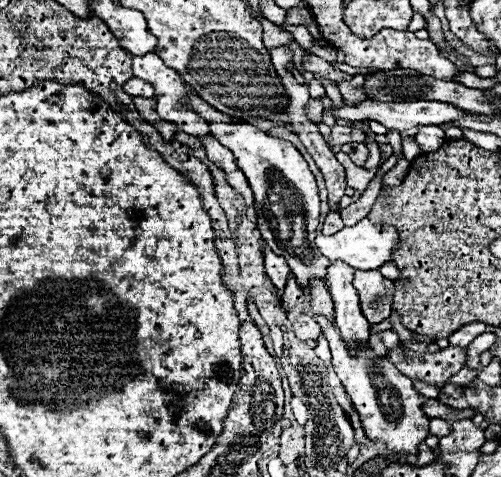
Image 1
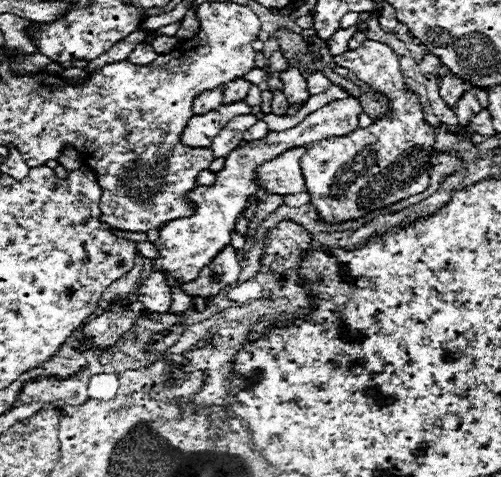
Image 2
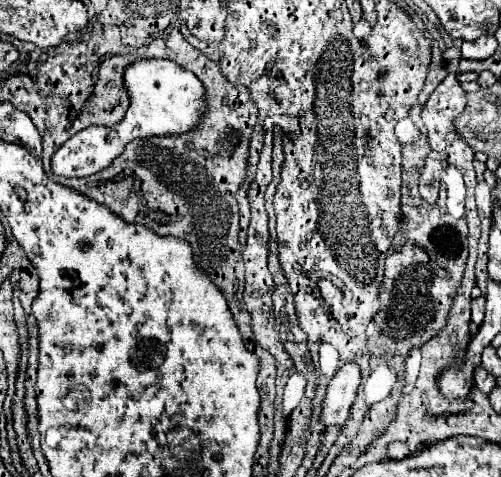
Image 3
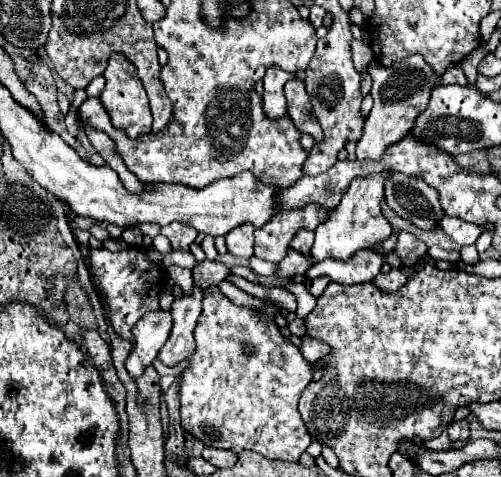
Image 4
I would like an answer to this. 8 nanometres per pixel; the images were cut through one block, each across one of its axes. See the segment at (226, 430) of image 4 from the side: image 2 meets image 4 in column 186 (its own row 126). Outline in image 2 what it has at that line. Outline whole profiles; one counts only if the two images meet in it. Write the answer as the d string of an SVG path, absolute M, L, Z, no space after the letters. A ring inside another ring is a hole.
M364 40L360 48L348 50L334 58L334 62L342 68L354 72L362 82L366 82L374 92L382 92L388 98L388 112L382 118L376 118L368 128L358 128L348 136L330 136L318 142L308 144L306 154L300 160L302 176L306 182L306 192L310 194L310 204L316 208L318 216L328 224L342 224L348 220L358 220L372 210L388 208L408 196L416 196L424 192L430 184L430 158L434 154L436 132L424 120L424 112L420 106L418 96L406 92L404 76L400 72L398 54L378 42L378 40Z

